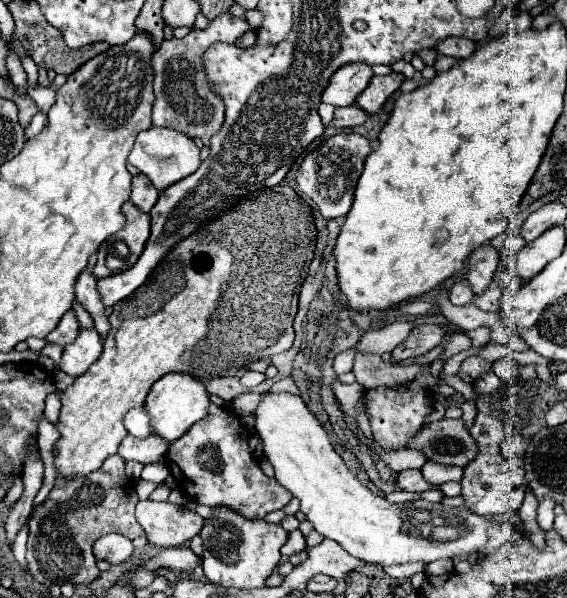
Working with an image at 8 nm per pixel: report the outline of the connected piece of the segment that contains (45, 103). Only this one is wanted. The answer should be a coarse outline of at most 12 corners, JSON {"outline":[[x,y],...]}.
{"outline":[[40,87],[28,89],[30,99],[38,111],[48,113],[56,99],[54,89]]}

